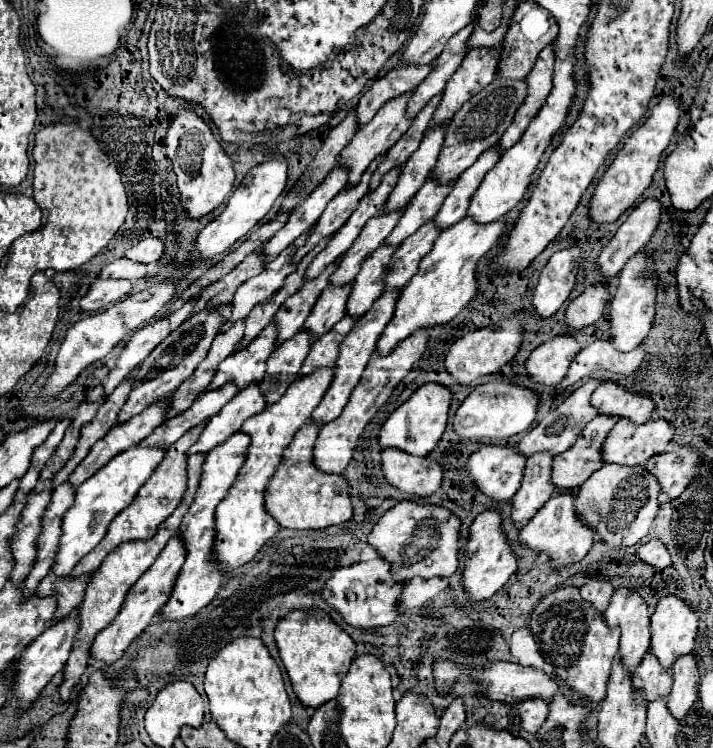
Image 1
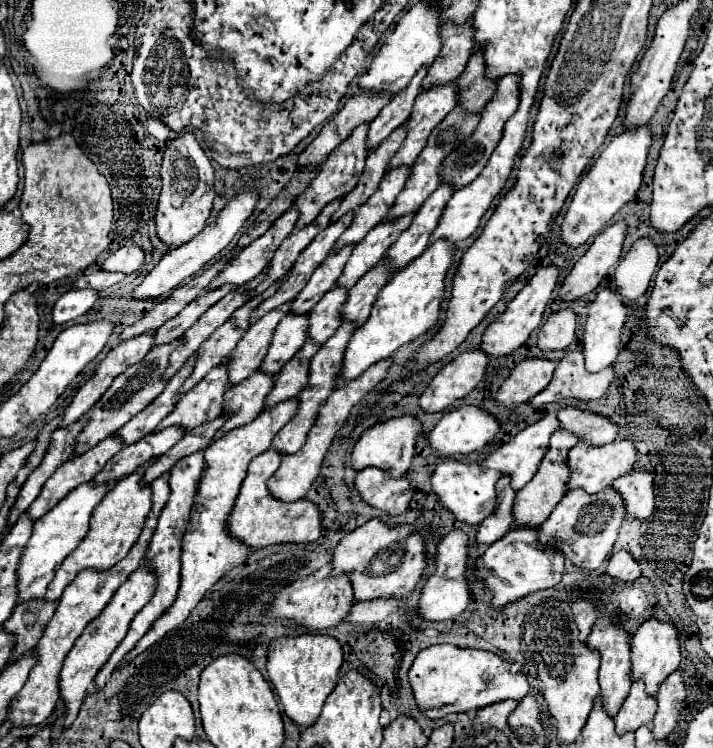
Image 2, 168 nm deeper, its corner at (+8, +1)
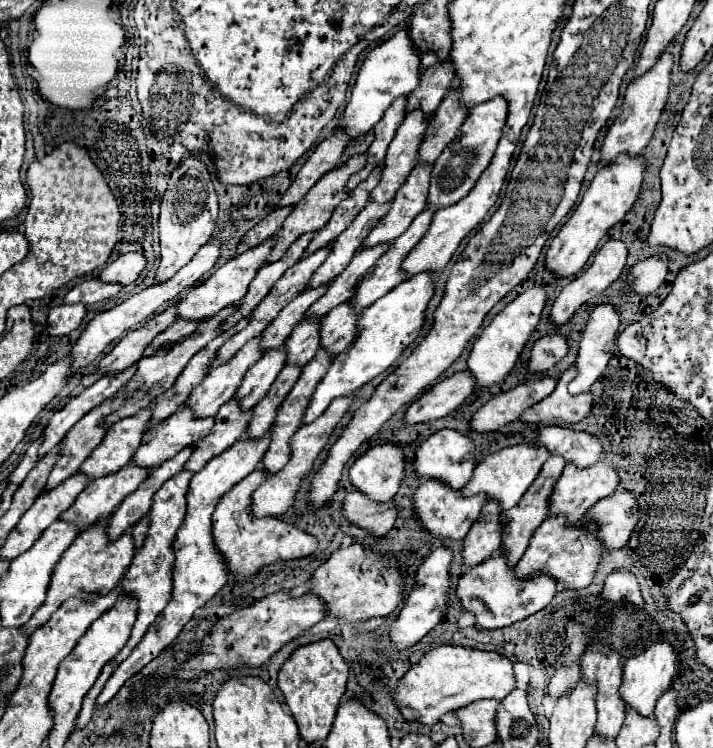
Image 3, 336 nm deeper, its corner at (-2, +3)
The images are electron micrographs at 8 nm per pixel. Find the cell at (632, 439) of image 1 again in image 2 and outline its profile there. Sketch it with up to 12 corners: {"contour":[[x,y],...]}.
{"contour":[[632,440],[568,452],[568,490],[596,494],[636,462]]}

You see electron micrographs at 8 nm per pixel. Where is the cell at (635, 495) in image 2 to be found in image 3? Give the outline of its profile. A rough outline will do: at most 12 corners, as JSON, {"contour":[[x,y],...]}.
{"contour":[[630,490],[602,498],[588,512],[606,550],[622,548],[638,524]]}

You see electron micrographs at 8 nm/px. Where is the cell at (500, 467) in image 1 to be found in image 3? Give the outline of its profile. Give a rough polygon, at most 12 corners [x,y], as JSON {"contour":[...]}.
{"contour":[[442,480],[414,492],[420,522],[438,538],[464,540],[486,496],[462,496]]}

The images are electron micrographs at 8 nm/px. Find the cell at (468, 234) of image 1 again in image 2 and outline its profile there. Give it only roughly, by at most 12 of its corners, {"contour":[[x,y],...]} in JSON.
{"contour":[[438,240],[378,294],[338,384],[430,330],[454,246]]}

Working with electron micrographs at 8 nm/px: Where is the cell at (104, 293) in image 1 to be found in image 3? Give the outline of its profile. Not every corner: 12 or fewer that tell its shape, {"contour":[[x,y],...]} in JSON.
{"contour":[[62,304],[48,314],[48,332],[64,336],[86,316],[84,304]]}

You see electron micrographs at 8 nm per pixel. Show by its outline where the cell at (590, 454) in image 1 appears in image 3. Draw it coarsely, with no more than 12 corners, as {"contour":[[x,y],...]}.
{"contour":[[550,456],[534,484],[502,514],[502,546],[518,564],[546,520],[566,460]]}

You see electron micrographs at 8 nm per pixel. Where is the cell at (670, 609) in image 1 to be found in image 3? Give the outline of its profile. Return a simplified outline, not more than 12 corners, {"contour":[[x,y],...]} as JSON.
{"contour":[[658,640],[628,658],[622,700],[650,716],[678,656]]}

